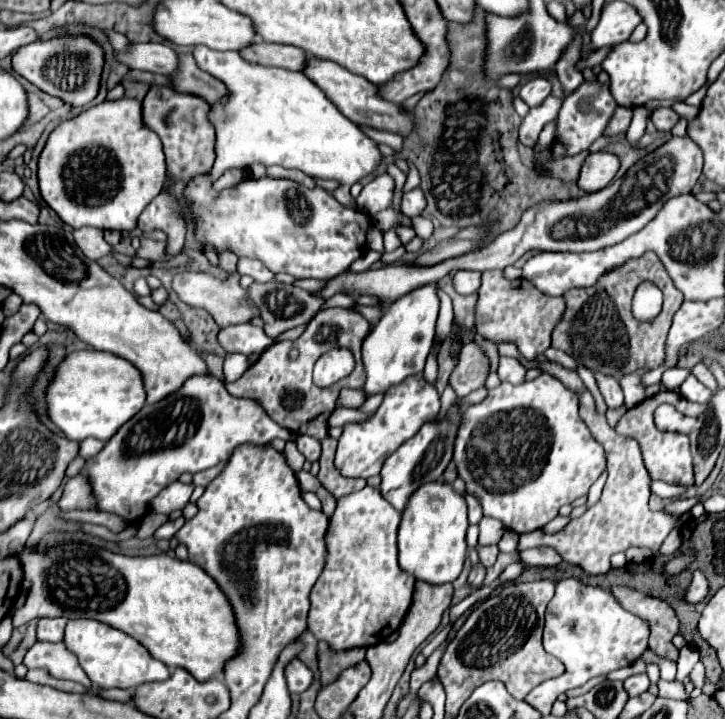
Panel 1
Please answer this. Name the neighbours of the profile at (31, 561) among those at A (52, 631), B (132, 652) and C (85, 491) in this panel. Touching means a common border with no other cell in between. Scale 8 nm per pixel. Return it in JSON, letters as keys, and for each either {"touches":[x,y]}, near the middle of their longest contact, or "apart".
{"A":{"touches":[54,617]},"B":{"touches":[125,634]},"C":"apart"}

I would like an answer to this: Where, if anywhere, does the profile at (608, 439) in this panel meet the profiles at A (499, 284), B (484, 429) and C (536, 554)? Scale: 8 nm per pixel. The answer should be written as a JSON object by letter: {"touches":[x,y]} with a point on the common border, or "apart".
{"A":{"touches":[517,348]},"B":{"touches":[579,414]},"C":{"touches":[547,546]}}

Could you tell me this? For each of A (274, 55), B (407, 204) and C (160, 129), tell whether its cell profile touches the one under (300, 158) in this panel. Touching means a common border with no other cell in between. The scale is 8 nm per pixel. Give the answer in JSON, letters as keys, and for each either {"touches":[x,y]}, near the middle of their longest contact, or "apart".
{"A":{"touches":[267,66]},"B":"apart","C":{"touches":[214,137]}}

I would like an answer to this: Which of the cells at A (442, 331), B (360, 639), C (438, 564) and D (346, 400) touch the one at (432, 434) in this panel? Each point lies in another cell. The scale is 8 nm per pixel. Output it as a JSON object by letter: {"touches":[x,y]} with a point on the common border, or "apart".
{"A":"apart","B":{"touches":[387,501]},"C":{"touches":[416,490]},"D":"apart"}

